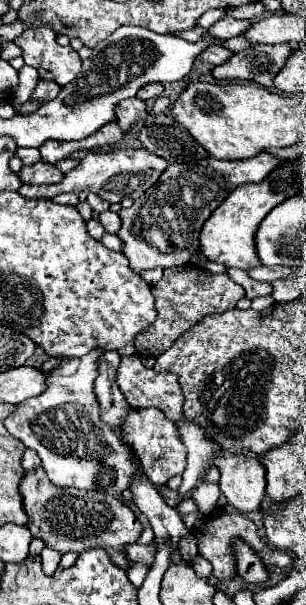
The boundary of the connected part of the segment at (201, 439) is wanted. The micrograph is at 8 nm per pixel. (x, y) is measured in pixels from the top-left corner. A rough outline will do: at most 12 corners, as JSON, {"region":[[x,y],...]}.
{"region":[[183,417],[177,423],[189,449],[187,469],[177,495],[185,497],[223,453],[199,425]]}

